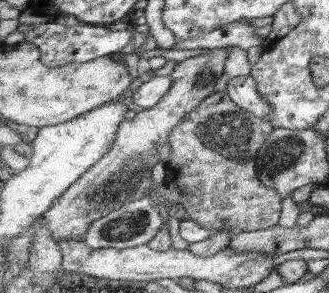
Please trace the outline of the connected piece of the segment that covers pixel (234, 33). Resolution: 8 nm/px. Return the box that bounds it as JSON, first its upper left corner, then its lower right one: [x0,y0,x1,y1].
[174,22,265,50]

